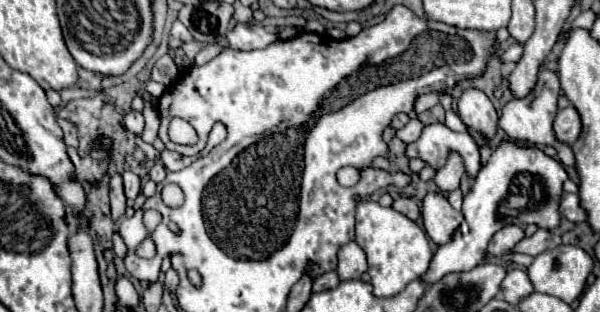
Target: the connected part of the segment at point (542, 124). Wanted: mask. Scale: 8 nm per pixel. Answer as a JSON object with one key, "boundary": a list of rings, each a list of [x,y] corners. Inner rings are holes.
{"boundary":[[[541,69],[539,71],[539,79],[537,79],[537,87],[533,89],[533,95],[527,95],[525,99],[511,99],[503,107],[503,111],[501,111],[499,127],[515,143],[529,145],[529,147],[537,147],[537,145],[555,147],[560,163],[565,166],[574,167],[575,156],[572,149],[555,139],[553,127],[551,127],[553,119],[555,119],[555,113],[557,113],[557,97],[559,97],[559,93],[561,93],[559,77],[553,71],[549,71],[549,69]]]}

